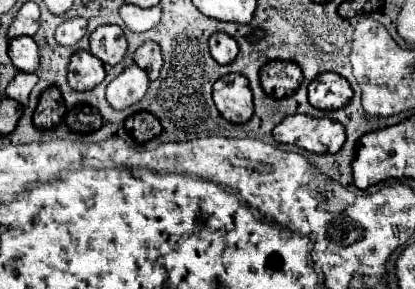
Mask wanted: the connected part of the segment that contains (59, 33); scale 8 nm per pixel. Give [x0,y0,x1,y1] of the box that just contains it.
[54,17,86,45]

